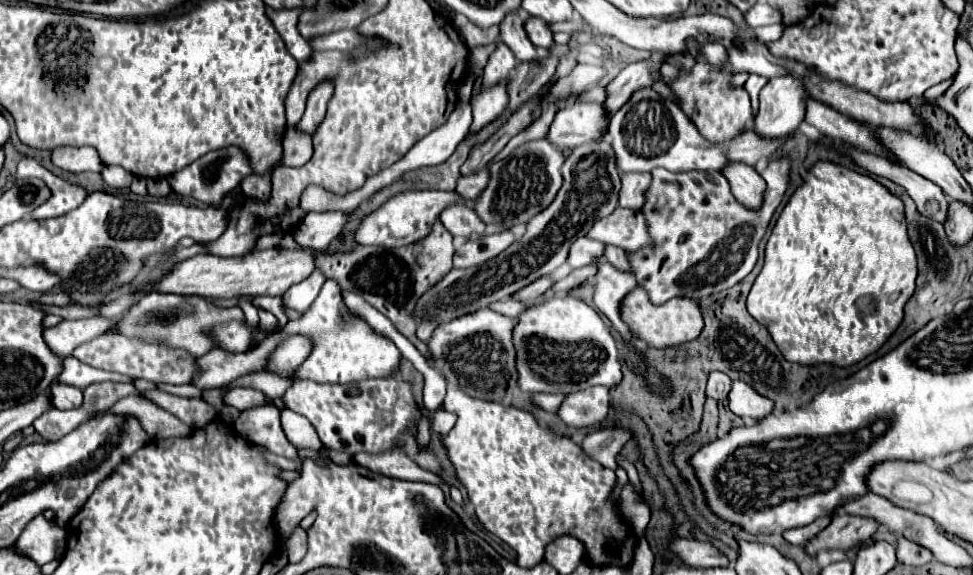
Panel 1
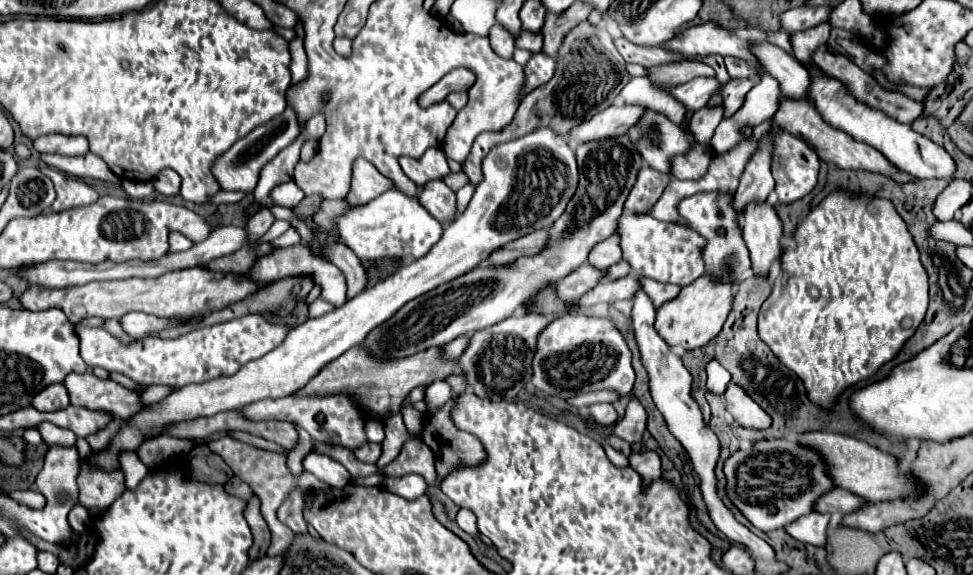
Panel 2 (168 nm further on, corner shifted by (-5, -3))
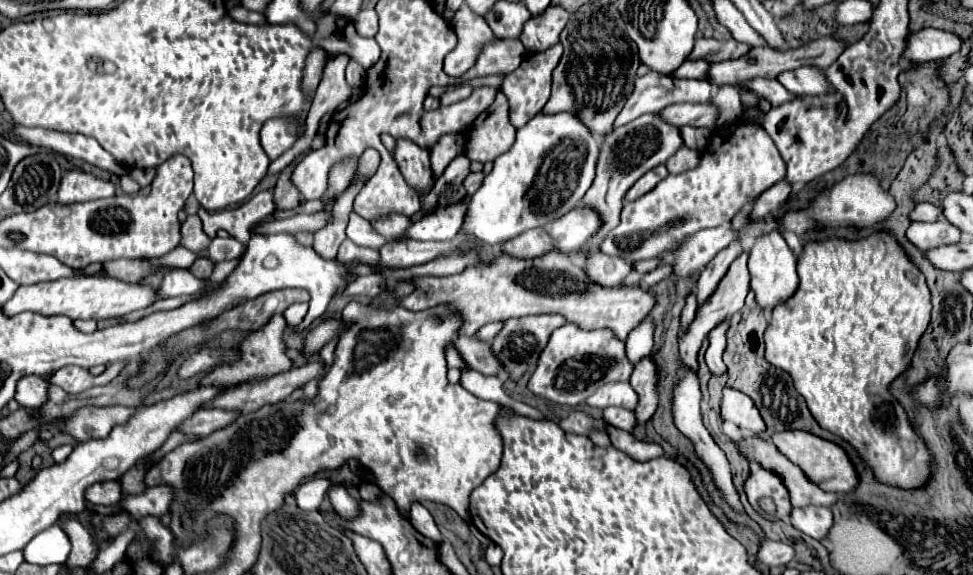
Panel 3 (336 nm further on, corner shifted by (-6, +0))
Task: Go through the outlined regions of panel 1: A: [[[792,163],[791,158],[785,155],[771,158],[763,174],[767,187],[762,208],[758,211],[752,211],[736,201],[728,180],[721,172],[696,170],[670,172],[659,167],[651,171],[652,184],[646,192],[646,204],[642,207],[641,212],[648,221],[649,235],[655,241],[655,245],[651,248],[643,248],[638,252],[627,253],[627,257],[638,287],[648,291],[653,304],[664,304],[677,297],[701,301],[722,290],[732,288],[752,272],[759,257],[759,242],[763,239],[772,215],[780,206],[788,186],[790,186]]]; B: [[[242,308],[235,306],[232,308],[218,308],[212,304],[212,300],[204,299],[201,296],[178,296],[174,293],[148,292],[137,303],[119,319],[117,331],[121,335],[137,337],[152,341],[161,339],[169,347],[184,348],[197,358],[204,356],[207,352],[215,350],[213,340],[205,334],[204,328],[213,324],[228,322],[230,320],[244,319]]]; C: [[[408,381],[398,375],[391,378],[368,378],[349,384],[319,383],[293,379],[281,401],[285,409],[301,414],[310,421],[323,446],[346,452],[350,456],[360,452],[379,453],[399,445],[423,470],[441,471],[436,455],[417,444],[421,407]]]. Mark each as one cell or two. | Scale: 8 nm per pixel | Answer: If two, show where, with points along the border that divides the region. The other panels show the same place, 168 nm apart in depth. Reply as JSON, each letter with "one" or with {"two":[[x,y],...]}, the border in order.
{"A":"one","B":"one","C":"one"}

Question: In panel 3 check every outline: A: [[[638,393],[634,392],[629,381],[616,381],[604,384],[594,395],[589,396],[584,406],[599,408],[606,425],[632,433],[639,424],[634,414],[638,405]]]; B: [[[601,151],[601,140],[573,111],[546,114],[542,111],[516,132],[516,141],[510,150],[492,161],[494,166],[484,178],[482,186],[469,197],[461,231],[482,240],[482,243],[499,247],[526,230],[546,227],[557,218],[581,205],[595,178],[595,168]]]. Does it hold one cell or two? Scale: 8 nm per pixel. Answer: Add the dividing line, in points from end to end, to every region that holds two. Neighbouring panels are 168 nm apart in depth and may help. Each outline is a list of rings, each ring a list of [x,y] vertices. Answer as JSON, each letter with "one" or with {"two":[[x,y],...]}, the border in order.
{"A":{"two":[[633,411],[624,407],[609,406],[602,412]]},"B":"one"}

